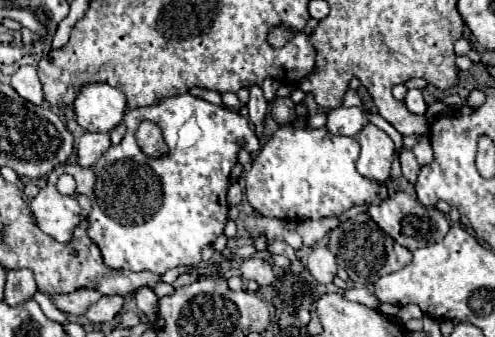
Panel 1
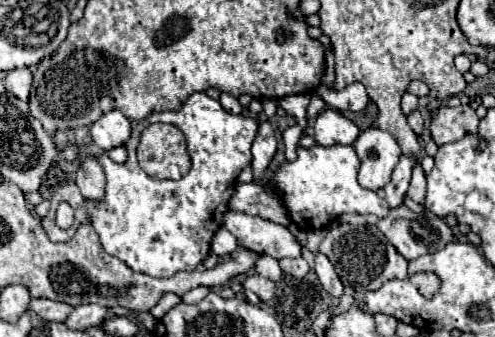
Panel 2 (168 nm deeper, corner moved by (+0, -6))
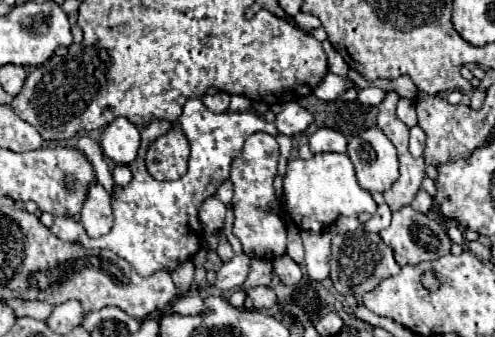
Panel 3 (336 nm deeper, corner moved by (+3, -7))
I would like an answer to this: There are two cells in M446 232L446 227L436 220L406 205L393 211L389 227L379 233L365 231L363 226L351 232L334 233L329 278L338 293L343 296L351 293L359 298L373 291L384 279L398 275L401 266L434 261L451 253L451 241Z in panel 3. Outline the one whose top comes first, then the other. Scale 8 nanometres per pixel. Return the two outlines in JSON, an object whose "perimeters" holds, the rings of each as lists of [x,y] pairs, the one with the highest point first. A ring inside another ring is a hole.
{"perimeters":[[[[406,205],[393,211],[389,227],[382,229],[379,235],[392,248],[398,265],[415,265],[423,261],[434,261],[451,253],[451,241],[447,235],[446,227],[441,226],[436,220],[429,218],[427,214],[414,211],[410,205]]],[[[363,226],[355,231],[333,234],[329,262],[329,278],[336,291],[343,296],[351,293],[358,298],[373,291],[384,279],[398,275],[401,270],[392,248],[382,241],[379,233],[365,231]]]]}

